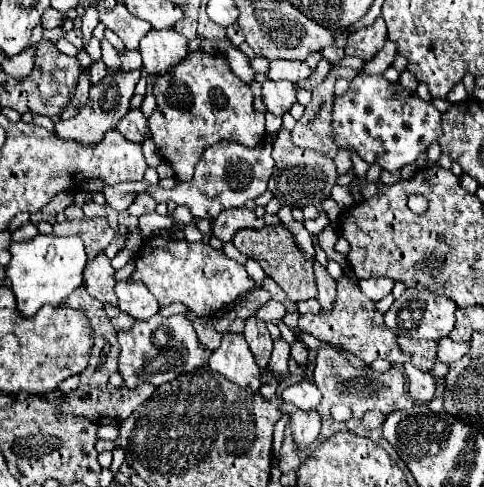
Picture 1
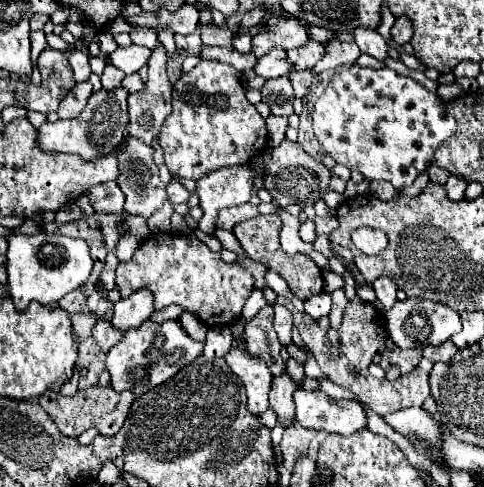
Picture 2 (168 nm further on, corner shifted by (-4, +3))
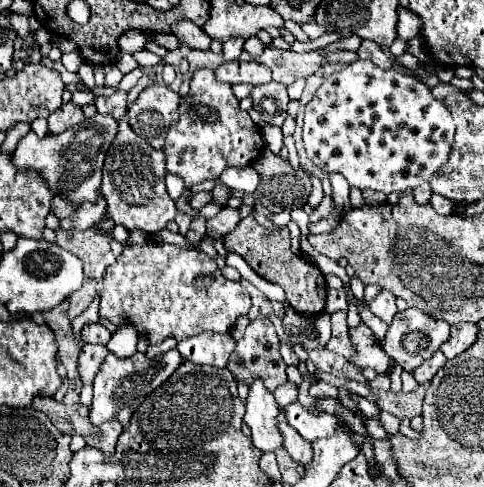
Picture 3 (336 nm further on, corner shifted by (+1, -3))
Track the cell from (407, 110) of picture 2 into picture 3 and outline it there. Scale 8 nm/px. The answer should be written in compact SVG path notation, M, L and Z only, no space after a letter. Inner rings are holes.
M356 60L350 64L340 64L340 69L333 71L330 70L329 74L325 73L323 64L319 70L313 75L306 78L306 86L300 94L300 98L294 98L301 104L299 107L297 118L296 118L296 129L293 134L294 140L302 140L304 144L304 152L310 160L310 166L304 166L304 168L311 174L313 167L318 166L322 170L326 170L327 174L332 172L340 172L350 186L356 186L360 190L364 188L370 188L370 190L378 190L378 192L384 192L384 194L392 194L392 192L406 192L406 190L414 190L416 186L420 186L422 182L426 182L432 174L436 174L442 164L448 160L448 154L450 154L450 146L452 146L452 140L454 140L454 120L450 116L450 112L446 110L446 106L442 102L438 102L430 88L426 84L422 84L420 80L414 80L410 76L404 76L400 72L394 72L394 70L382 70L382 68L376 68L372 62L364 62L364 60Z

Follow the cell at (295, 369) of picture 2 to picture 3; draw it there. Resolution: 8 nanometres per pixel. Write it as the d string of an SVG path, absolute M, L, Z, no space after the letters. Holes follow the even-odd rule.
M292 382L282 384L282 386L278 386L278 388L274 390L274 398L276 398L276 402L278 402L282 408L286 408L288 404L292 404L292 402L298 400L298 386L292 384Z

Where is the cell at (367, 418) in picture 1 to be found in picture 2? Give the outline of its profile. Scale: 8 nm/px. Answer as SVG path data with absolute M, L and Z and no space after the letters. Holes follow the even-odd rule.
M303 390L295 392L297 422L309 430L325 430L341 436L349 436L367 424L367 416L361 404L353 400L331 400L325 392Z

